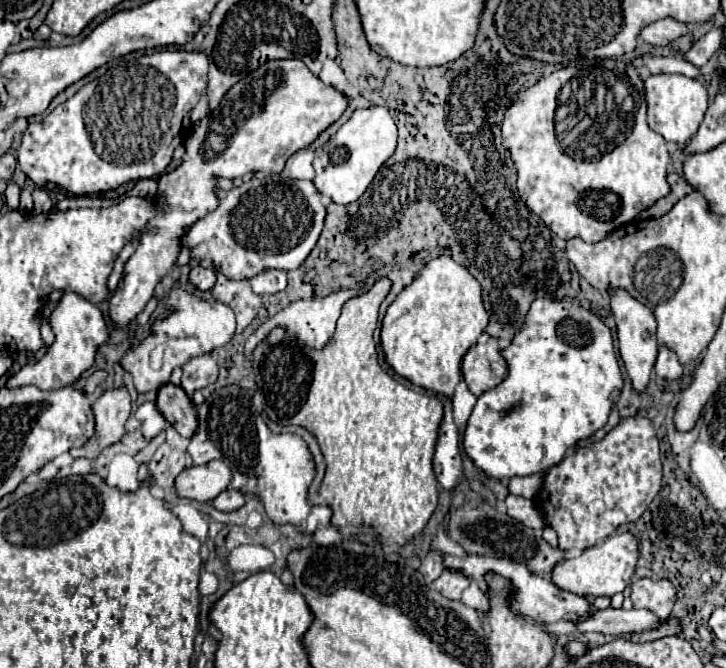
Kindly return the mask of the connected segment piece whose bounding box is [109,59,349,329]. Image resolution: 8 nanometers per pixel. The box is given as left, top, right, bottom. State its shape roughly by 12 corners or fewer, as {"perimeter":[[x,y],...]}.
{"perimeter":[[265,61],[193,127],[109,317],[127,329],[217,207],[215,175],[281,173],[349,99]]}

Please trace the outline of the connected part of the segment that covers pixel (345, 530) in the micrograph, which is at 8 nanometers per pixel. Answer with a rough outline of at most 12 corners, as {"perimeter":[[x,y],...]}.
{"perimeter":[[391,289],[349,299],[323,351],[253,351],[271,421],[309,429],[315,505],[365,545],[437,507],[443,405],[377,363]]}

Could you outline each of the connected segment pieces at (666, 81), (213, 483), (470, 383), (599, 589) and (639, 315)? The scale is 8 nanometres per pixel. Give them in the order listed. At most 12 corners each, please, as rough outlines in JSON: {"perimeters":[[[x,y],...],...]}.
{"perimeters":[[[685,75],[645,79],[647,121],[665,141],[687,143],[709,105]],[[223,461],[183,469],[181,499],[211,501],[227,489]],[[493,337],[461,359],[473,395],[497,387],[507,363]],[[615,533],[557,563],[551,581],[581,597],[627,589],[637,539]],[[611,289],[619,355],[643,393],[659,351],[655,315]]]}

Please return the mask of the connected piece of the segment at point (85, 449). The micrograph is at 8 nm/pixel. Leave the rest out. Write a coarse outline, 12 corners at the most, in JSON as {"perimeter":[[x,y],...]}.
{"perimeter":[[125,387],[95,403],[95,435],[73,457],[95,459],[125,435],[131,399]]}

